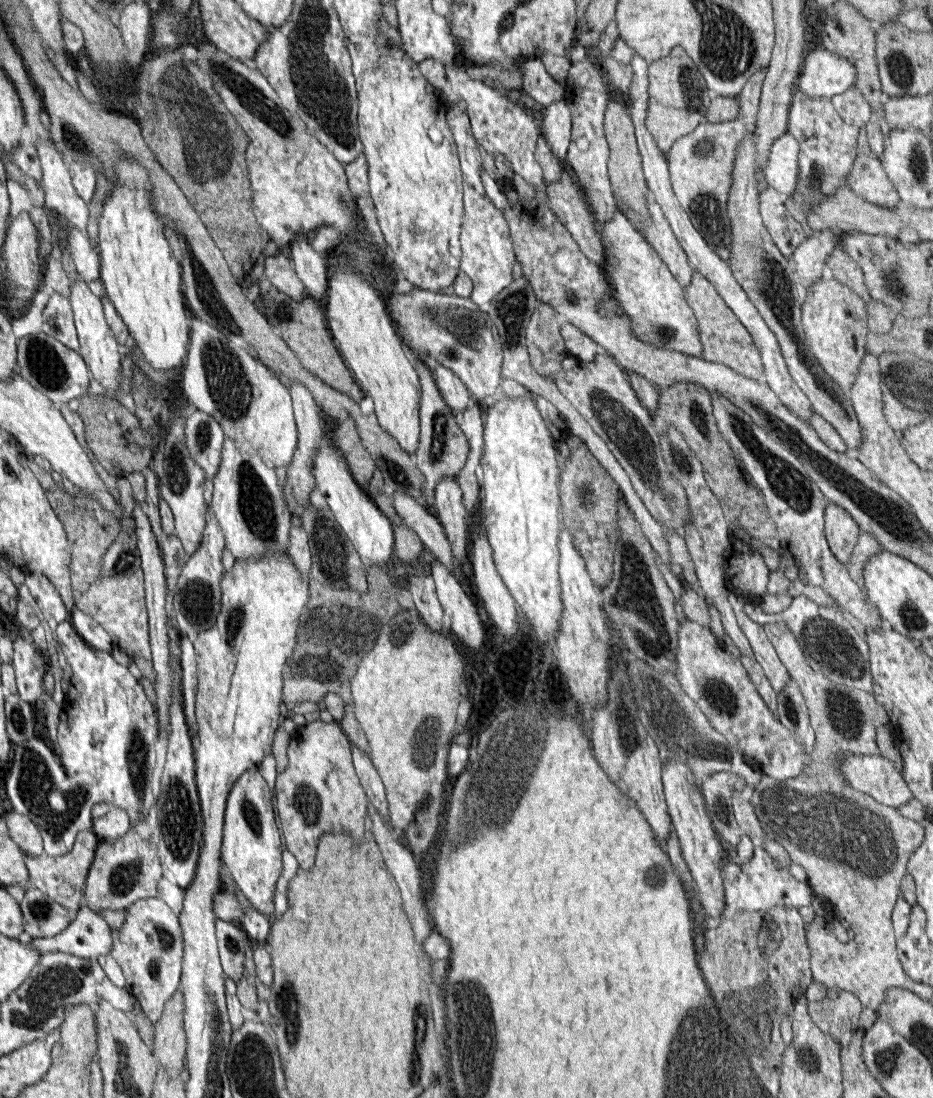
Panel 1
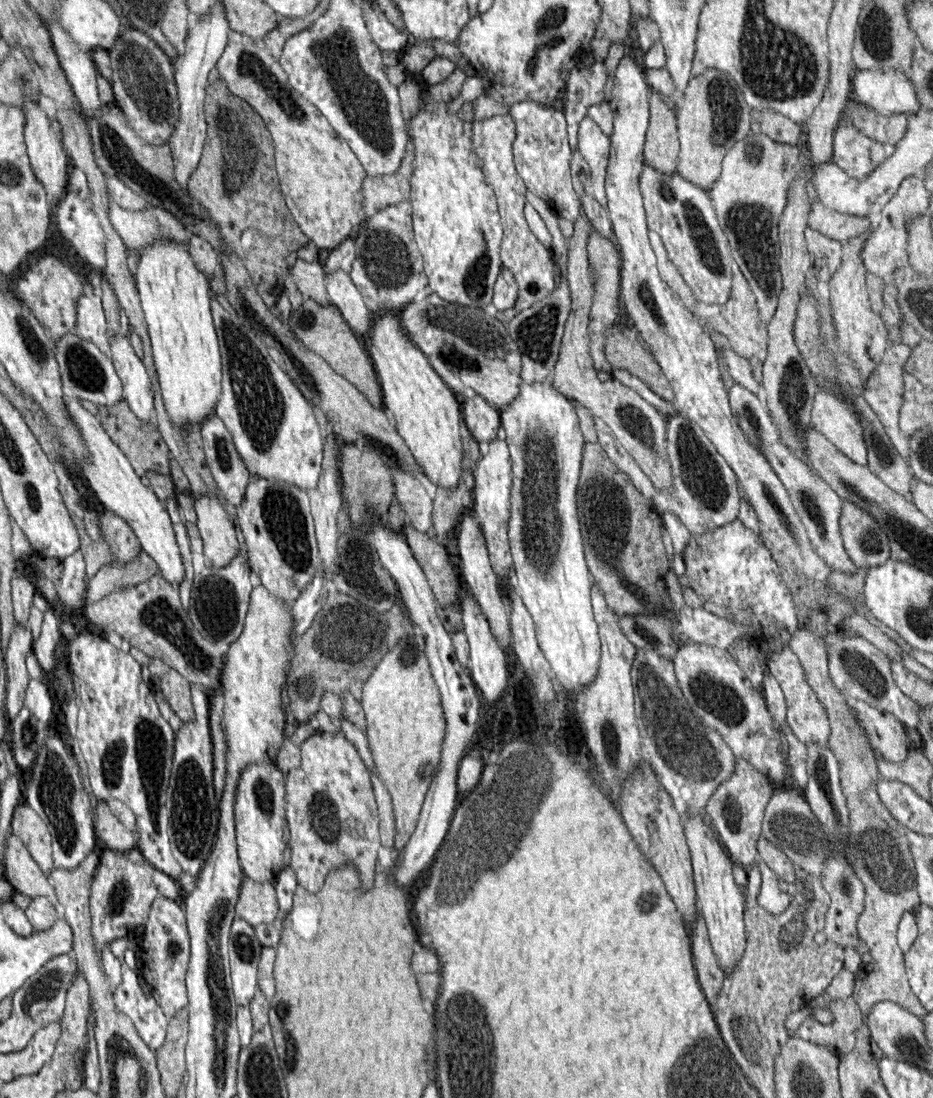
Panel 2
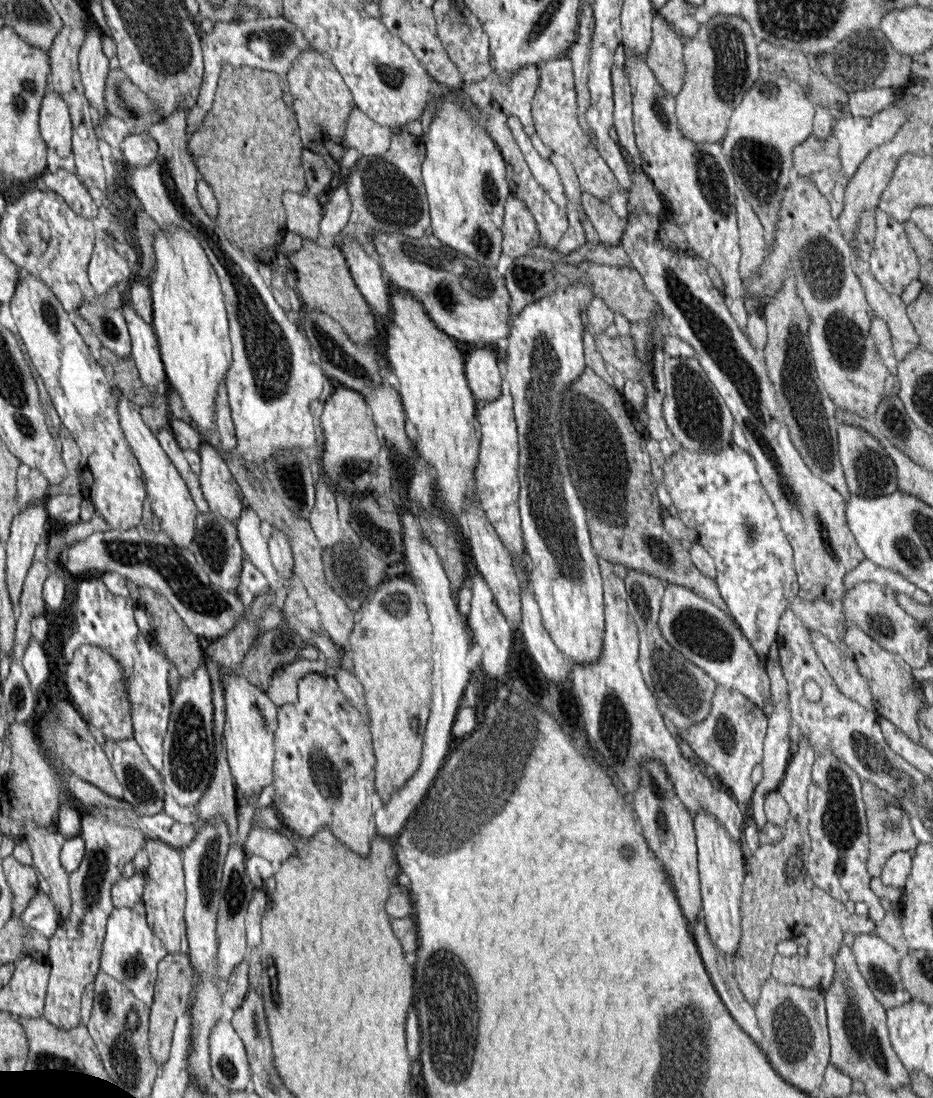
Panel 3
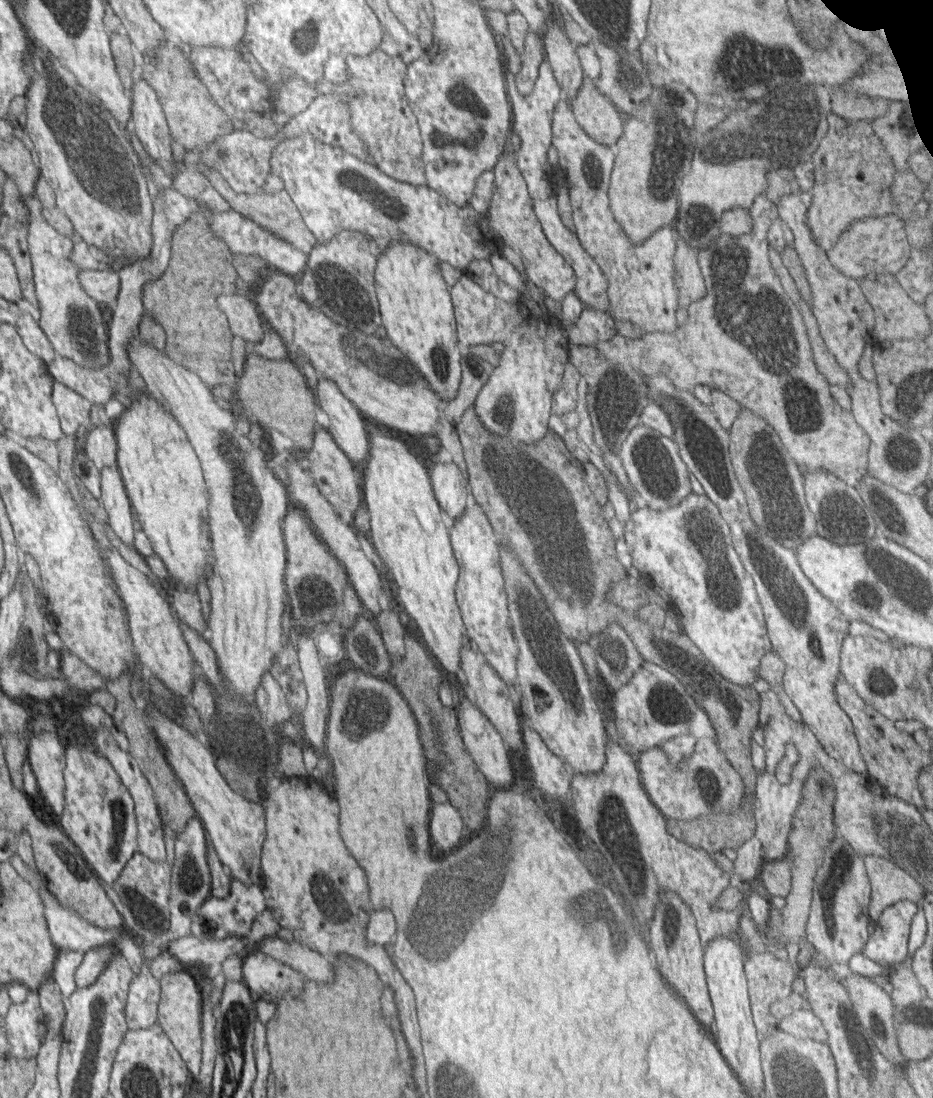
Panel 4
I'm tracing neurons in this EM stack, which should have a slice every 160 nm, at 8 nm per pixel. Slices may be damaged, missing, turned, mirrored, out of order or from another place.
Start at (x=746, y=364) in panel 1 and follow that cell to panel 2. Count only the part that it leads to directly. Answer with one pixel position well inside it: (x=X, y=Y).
(x=739, y=322)

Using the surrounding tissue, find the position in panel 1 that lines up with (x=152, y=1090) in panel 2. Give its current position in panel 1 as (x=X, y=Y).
(x=145, y=1088)

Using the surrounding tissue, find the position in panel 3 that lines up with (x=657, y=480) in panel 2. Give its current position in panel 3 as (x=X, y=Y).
(x=659, y=424)

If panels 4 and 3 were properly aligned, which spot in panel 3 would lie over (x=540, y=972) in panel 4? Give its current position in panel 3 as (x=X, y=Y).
(x=532, y=885)

